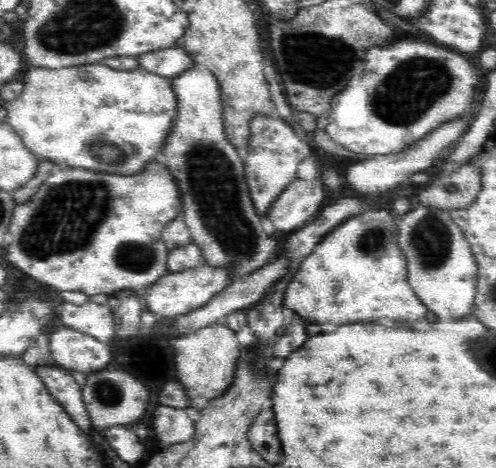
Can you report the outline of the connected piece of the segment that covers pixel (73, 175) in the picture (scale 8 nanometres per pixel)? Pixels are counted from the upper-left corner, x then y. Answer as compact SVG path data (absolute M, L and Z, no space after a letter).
M150 162L146 168L142 168L141 172L142 174L134 174L134 176L114 176L114 174L100 174L100 172L84 170L84 168L68 167L54 172L26 202L15 205L10 218L10 228L8 228L8 232L12 236L12 242L8 245L8 253L6 254L8 262L12 262L14 266L18 266L26 274L34 276L36 280L48 285L52 290L79 290L87 294L88 297L94 296L94 294L109 296L112 293L124 290L142 293L150 285L160 281L162 277L171 273L167 265L167 256L170 250L161 242L161 230L170 221L181 218L181 191L173 174L162 163Z

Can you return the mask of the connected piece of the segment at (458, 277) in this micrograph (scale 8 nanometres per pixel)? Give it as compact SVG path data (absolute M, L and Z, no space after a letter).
M418 205L412 207L404 218L397 225L397 244L399 252L403 254L405 260L407 284L410 285L411 292L429 310L430 318L442 318L442 320L457 320L469 315L472 317L473 299L475 296L475 278L477 277L477 266L475 264L474 253L467 244L466 237L463 236L458 225L454 224L446 209L436 207L426 207Z

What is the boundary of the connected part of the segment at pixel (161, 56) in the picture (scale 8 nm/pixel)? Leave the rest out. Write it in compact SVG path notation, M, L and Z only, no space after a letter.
M178 46L141 54L133 60L138 60L140 64L140 66L135 66L136 68L168 80L195 66L190 55Z

